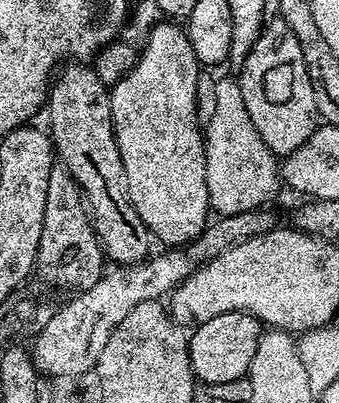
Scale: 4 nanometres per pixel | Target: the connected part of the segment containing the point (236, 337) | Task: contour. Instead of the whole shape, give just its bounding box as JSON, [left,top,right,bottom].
[188,312,262,386]

